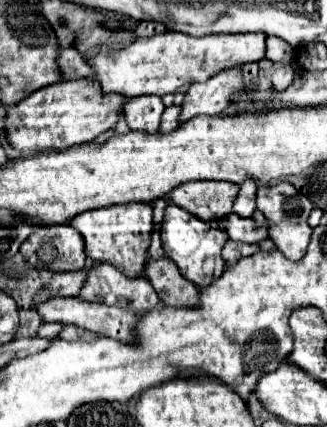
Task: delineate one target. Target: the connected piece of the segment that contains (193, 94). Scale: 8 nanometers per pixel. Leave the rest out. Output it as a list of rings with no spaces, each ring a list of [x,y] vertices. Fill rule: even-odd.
[[[235,65],[219,71],[205,83],[193,83],[185,93],[179,121],[187,121],[197,115],[221,115],[231,105],[233,95],[245,87],[241,69],[243,65]]]

